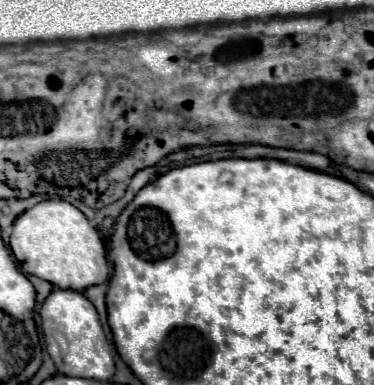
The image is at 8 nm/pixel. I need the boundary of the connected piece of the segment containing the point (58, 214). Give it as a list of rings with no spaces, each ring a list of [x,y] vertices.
[[[44,200],[20,214],[14,222],[10,248],[24,272],[48,280],[56,288],[84,292],[108,280],[106,250],[98,230],[78,208],[64,200]]]

